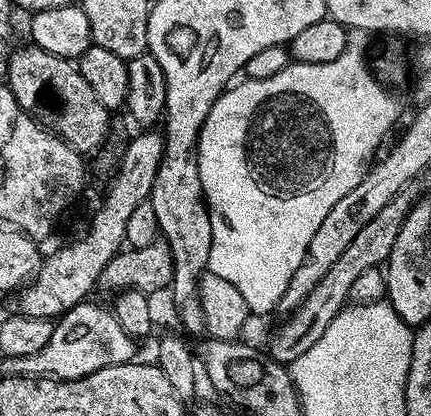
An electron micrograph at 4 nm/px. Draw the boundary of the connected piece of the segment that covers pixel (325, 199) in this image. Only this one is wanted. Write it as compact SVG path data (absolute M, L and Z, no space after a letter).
M355 29L348 34L346 49L337 59L335 59L334 62L321 63L320 65L291 63L279 75L271 75L271 79L259 79L258 81L250 81L248 79L242 80L242 85L234 84L232 87L226 88L225 92L222 93L221 98L213 104L211 111L205 117L205 123L201 128L201 135L197 140L197 158L199 159L199 179L201 180L203 191L205 192L205 204L209 207L209 218L211 219L211 239L213 242L211 243L208 272L220 275L223 279L227 279L227 283L231 283L236 287L236 289L239 290L239 295L243 295L243 299L247 303L250 314L257 315L257 313L269 313L271 311L274 312L274 310L277 309L277 304L283 295L283 291L287 291L287 285L291 283L291 277L295 275L299 263L303 263L305 252L311 243L311 235L315 235L315 231L319 231L319 223L323 223L323 219L327 219L327 211L331 211L331 207L335 207L335 203L339 199L343 199L343 195L347 195L347 191L351 191L351 187L355 187L355 183L359 183L359 179L363 179L365 170L369 168L371 162L374 160L375 155L373 155L373 152L377 149L377 137L383 136L385 129L391 128L393 120L397 117L396 99L388 93L390 90L375 76L374 70L370 68L370 62L369 65L365 61L361 62L361 52L365 49L365 40L367 40L365 30Z

